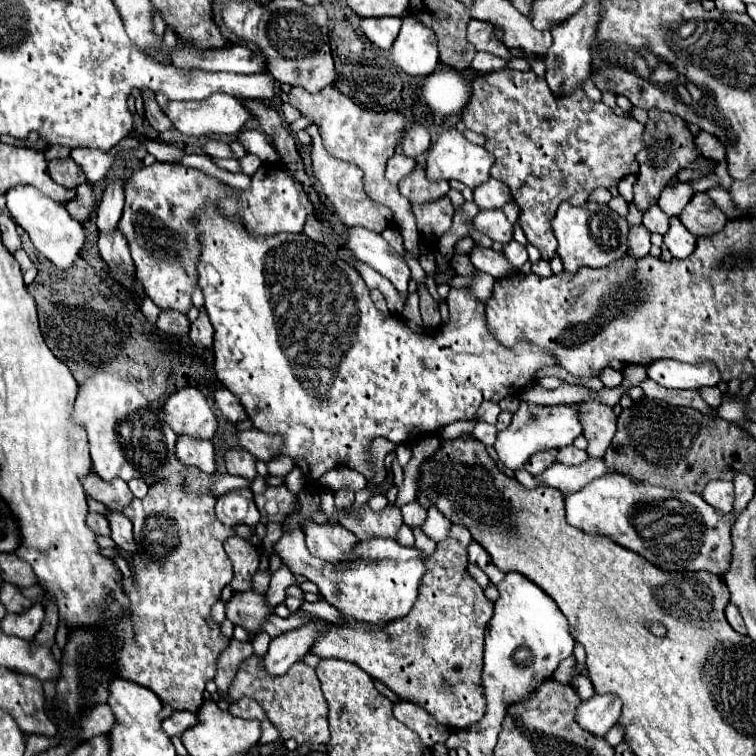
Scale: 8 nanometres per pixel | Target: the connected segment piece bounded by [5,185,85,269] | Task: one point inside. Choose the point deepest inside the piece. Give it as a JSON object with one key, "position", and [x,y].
{"position":[60,238]}

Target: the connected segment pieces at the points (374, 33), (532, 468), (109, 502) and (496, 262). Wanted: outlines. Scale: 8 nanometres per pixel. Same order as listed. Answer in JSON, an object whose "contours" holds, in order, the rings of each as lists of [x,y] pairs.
{"contours":[[[[377,17],[377,19],[361,19],[359,29],[361,33],[379,49],[389,51],[397,33],[401,27],[401,19],[389,19],[389,17]]],[[[545,449],[545,451],[539,451],[537,455],[533,455],[527,463],[525,463],[525,469],[533,475],[541,475],[549,465],[555,463],[555,455],[557,455],[557,449]]],[[[87,473],[81,477],[81,485],[85,487],[85,493],[89,497],[105,503],[105,507],[111,507],[111,509],[121,511],[133,499],[133,495],[123,479],[113,479],[113,483],[109,483],[109,481],[103,481],[95,473]]],[[[475,245],[473,251],[469,253],[469,257],[471,257],[471,263],[475,265],[475,269],[485,271],[485,273],[493,275],[495,279],[509,277],[513,273],[523,273],[523,275],[531,273],[531,263],[525,263],[525,267],[513,269],[513,267],[509,267],[509,261],[505,261],[503,253],[497,253],[493,249],[485,249],[481,245]]]]}

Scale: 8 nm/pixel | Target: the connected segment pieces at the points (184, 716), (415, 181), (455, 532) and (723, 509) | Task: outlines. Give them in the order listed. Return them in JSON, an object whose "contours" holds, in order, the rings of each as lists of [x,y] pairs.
{"contours":[[[[177,711],[173,713],[169,719],[163,721],[163,729],[169,737],[173,735],[181,735],[187,731],[187,727],[193,727],[197,723],[197,713],[191,711]]],[[[417,165],[405,179],[399,183],[401,195],[405,195],[411,203],[427,203],[435,201],[441,195],[447,195],[449,181],[429,181],[423,165]]],[[[451,525],[449,539],[443,539],[435,555],[425,559],[427,573],[409,615],[385,625],[329,625],[309,653],[359,665],[371,677],[383,681],[401,701],[419,705],[449,729],[479,723],[485,715],[485,687],[481,687],[483,637],[493,615],[493,603],[467,573],[467,545],[471,539],[465,527]]],[[[713,481],[703,489],[701,497],[719,513],[733,513],[733,481]]]]}

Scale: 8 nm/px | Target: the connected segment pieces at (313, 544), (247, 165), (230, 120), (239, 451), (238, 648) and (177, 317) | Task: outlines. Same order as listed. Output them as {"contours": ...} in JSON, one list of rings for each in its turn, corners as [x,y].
{"contours":[[[[309,521],[305,527],[305,537],[307,537],[307,547],[311,551],[311,555],[331,561],[331,563],[341,563],[343,561],[343,553],[351,551],[357,543],[357,537],[347,531],[345,527],[337,525],[329,525],[329,523],[315,523]]],[[[245,155],[243,159],[239,159],[239,163],[241,163],[241,167],[243,167],[243,173],[245,175],[253,175],[257,169],[259,169],[259,165],[261,165],[261,161],[259,161],[259,157],[255,157],[255,155]]],[[[215,93],[203,101],[171,101],[165,109],[165,115],[171,119],[173,127],[185,135],[209,135],[209,133],[235,135],[241,131],[245,121],[251,117],[251,111],[245,107],[241,97],[227,95],[227,93]]],[[[235,445],[235,447],[227,449],[225,463],[227,463],[227,471],[231,475],[239,475],[239,477],[247,479],[249,483],[257,477],[257,469],[255,469],[257,457],[251,455],[249,451],[245,451],[241,445]]],[[[233,639],[229,643],[229,647],[221,653],[221,659],[219,659],[219,665],[217,665],[215,685],[219,687],[219,691],[223,691],[223,693],[229,691],[233,677],[237,675],[241,663],[245,661],[245,657],[251,657],[251,655],[253,655],[251,643],[241,643],[237,639]]],[[[161,311],[157,319],[157,329],[167,335],[185,335],[189,331],[189,319],[187,315],[181,315],[179,311]]]]}

